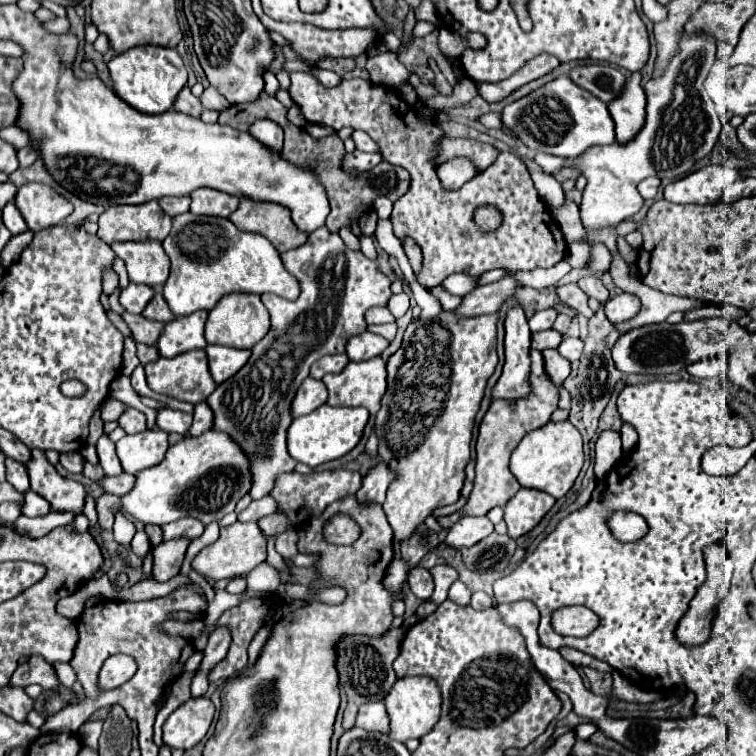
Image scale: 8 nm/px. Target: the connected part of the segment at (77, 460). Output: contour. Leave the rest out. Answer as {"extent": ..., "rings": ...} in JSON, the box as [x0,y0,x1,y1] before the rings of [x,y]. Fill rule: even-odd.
{"extent":[59,453,83,475],"rings":[[[63,453],[61,455],[61,459],[59,459],[59,463],[71,473],[71,475],[75,475],[75,473],[81,473],[83,471],[83,457],[79,455],[79,453]]]}

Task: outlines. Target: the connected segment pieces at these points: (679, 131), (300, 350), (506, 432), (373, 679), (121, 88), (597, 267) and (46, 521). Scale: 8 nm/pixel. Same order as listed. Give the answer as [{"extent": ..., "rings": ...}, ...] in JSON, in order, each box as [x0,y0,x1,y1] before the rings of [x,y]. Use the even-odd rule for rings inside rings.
[{"extent":[565,31,721,229],"rings":[[[681,31],[677,53],[667,61],[663,73],[643,83],[647,117],[641,131],[627,143],[615,141],[611,145],[595,145],[565,163],[565,167],[575,167],[587,179],[579,207],[585,229],[611,227],[629,219],[643,205],[643,199],[637,195],[637,185],[643,179],[653,175],[659,179],[679,179],[695,165],[695,161],[711,153],[719,139],[721,123],[701,85],[715,61],[715,47],[715,39],[707,31]]]},{"extent":[207,227,391,499],"rings":[[[319,227],[313,231],[309,239],[287,253],[281,255],[285,269],[299,281],[301,295],[295,301],[287,301],[283,297],[275,297],[271,293],[261,295],[263,305],[271,313],[271,329],[269,333],[251,349],[249,361],[227,381],[217,385],[213,395],[207,399],[207,405],[213,411],[213,429],[227,433],[247,455],[249,471],[251,471],[251,499],[261,499],[271,491],[273,479],[279,473],[293,471],[297,461],[291,461],[287,453],[287,429],[293,421],[291,403],[303,379],[309,375],[309,367],[331,353],[345,353],[345,345],[353,335],[359,335],[367,329],[365,311],[371,307],[387,305],[391,297],[391,281],[377,269],[377,263],[367,259],[361,251],[351,251],[337,233],[329,233],[327,227]]]},{"extent":[439,351,557,529],"rings":[[[531,351],[531,377],[529,377],[529,385],[531,391],[527,397],[523,399],[495,399],[487,411],[487,415],[483,417],[481,425],[479,425],[479,437],[477,437],[477,463],[475,463],[475,485],[473,491],[469,495],[469,501],[465,503],[463,509],[439,517],[439,525],[443,529],[451,529],[453,523],[465,515],[487,515],[493,507],[503,507],[519,489],[521,485],[517,483],[517,479],[513,477],[513,473],[509,471],[509,457],[513,453],[513,449],[519,445],[519,441],[533,429],[543,427],[551,413],[557,409],[557,387],[547,379],[547,373],[543,371],[543,357],[539,351]]]},{"extent":[335,627,405,729],"rings":[[[405,627],[389,629],[381,637],[369,637],[369,635],[345,635],[339,639],[335,651],[337,661],[335,669],[339,673],[339,687],[347,693],[347,709],[343,713],[343,729],[351,729],[355,725],[355,713],[359,705],[367,701],[381,701],[397,681],[393,673],[393,661],[399,655],[399,645],[405,637]]]},{"extent":[109,45,187,113],"rings":[[[139,45],[109,61],[111,83],[117,95],[141,113],[165,113],[173,107],[177,95],[187,85],[187,69],[177,51],[159,45]]]},{"extent":[587,245,611,273],"rings":[[[593,245],[587,261],[587,269],[591,273],[605,273],[611,267],[611,251],[605,245]]]},{"extent":[11,511,73,539],"rings":[[[51,511],[45,517],[25,517],[25,515],[21,515],[11,527],[15,527],[15,531],[19,535],[27,535],[27,537],[35,539],[35,537],[47,535],[51,529],[55,529],[59,525],[67,525],[71,521],[73,521],[73,515]]]}]

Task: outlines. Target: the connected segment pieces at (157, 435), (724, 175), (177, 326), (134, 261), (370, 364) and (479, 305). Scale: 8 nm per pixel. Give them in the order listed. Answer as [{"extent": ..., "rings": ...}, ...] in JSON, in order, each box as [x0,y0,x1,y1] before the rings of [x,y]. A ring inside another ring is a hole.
[{"extent":[117,429,167,473],"rings":[[[147,429],[137,435],[125,435],[117,443],[117,457],[125,473],[135,473],[157,465],[167,451],[167,433],[159,429]]]},{"extent":[663,165,739,205],"rings":[[[707,165],[663,189],[663,197],[675,204],[709,205],[719,203],[723,189],[739,179],[739,169],[731,165]]]},{"extent":[157,311,207,357],"rings":[[[195,311],[195,315],[187,315],[187,319],[173,319],[165,325],[157,349],[161,357],[175,357],[179,353],[191,351],[191,349],[205,349],[205,321],[207,311]]]},{"extent":[111,241,169,287],"rings":[[[125,241],[113,243],[111,249],[127,265],[127,275],[131,283],[161,287],[169,277],[169,257],[165,255],[159,241]]]},{"extent":[323,357,387,415],"rings":[[[381,357],[349,363],[339,375],[325,375],[323,383],[329,389],[329,405],[335,407],[365,407],[375,415],[381,407],[381,397],[387,389],[387,371]]]},{"extent":[453,277,517,317],"rings":[[[511,277],[501,279],[497,283],[475,287],[471,293],[463,297],[461,305],[453,313],[459,317],[477,317],[483,313],[495,313],[501,307],[501,303],[509,295],[513,295],[515,289],[517,289],[517,283]]]}]

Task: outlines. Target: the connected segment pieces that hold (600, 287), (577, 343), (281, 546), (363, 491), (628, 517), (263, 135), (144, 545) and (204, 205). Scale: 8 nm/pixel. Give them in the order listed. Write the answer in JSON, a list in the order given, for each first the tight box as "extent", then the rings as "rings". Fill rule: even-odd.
[{"extent":[579,275,609,303],"rings":[[[585,275],[581,281],[579,281],[579,287],[587,293],[587,297],[593,297],[597,299],[599,303],[605,303],[609,299],[609,291],[605,289],[605,285],[601,283],[599,275]]]},{"extent":[557,337,583,363],"rings":[[[565,337],[565,339],[561,341],[561,345],[557,347],[557,351],[559,351],[565,359],[569,359],[569,361],[573,363],[573,361],[579,359],[579,355],[581,355],[581,351],[583,351],[583,341],[581,341],[581,339]]]},{"extent":[275,527,298,559],"rings":[[[290,527],[276,538],[275,549],[283,559],[288,559],[298,554],[297,541],[297,532],[294,527]]]},{"extent":[355,461,393,505],"rings":[[[379,461],[365,477],[363,477],[363,487],[355,493],[359,505],[367,503],[377,503],[383,505],[385,501],[385,491],[393,479],[393,473],[387,469],[387,463]]]},{"extent":[607,511,649,543],"rings":[[[613,511],[613,515],[607,517],[607,527],[611,529],[613,537],[623,543],[639,541],[649,531],[645,519],[631,511]]]},{"extent":[249,119,283,153],"rings":[[[259,119],[249,127],[249,133],[259,143],[263,143],[267,149],[271,149],[275,153],[281,153],[281,149],[283,149],[283,131],[277,123],[271,123],[269,119]]]},{"extent":[131,531,151,559],"rings":[[[137,531],[137,533],[135,533],[135,537],[133,537],[133,541],[131,541],[131,549],[133,549],[133,553],[135,553],[137,557],[141,557],[141,559],[147,557],[147,553],[151,551],[151,543],[149,543],[145,531]]]},{"extent":[191,189,239,217],"rings":[[[195,189],[191,193],[191,213],[195,215],[215,215],[229,217],[237,209],[239,199],[235,195],[217,189]]]}]

